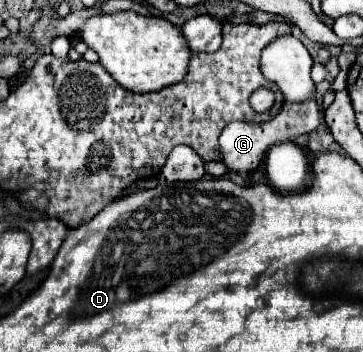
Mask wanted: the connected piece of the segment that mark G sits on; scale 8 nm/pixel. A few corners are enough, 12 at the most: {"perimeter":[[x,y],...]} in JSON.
{"perimeter":[[316,99],[266,123],[228,123],[218,139],[230,171],[252,171],[274,143],[312,133]]}

